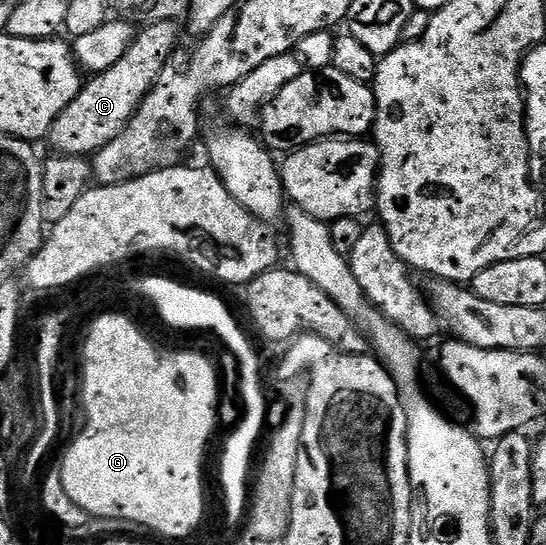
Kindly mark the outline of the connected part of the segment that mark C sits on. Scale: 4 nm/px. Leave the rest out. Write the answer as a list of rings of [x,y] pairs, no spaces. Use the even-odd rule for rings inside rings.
[[[156,20],[145,27],[135,35],[124,58],[120,58],[116,66],[91,75],[83,83],[77,98],[52,122],[48,144],[54,147],[55,153],[90,158],[122,133],[148,90],[152,90],[156,78],[160,78],[160,70],[171,63],[170,51],[178,44],[179,25],[175,21]]]

